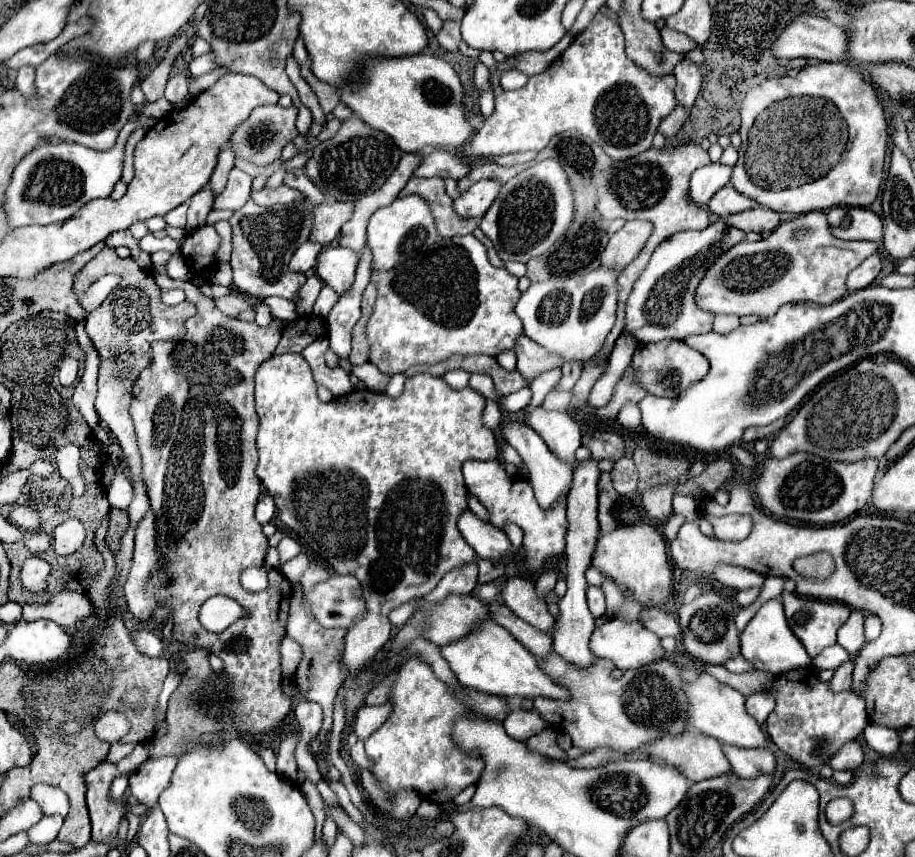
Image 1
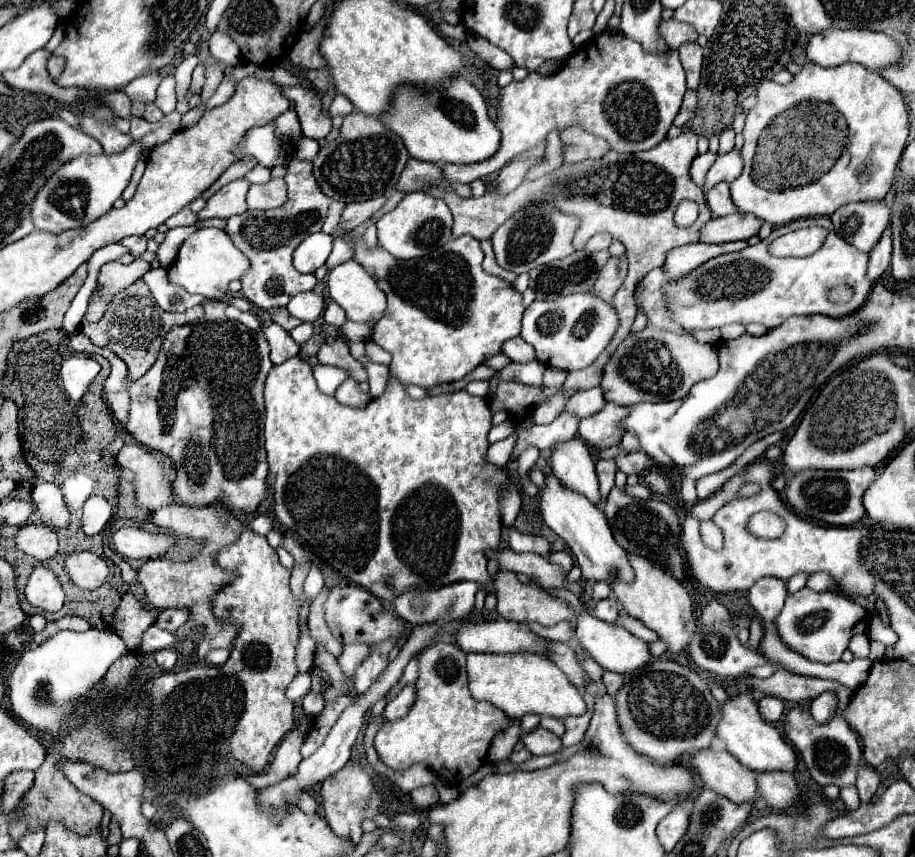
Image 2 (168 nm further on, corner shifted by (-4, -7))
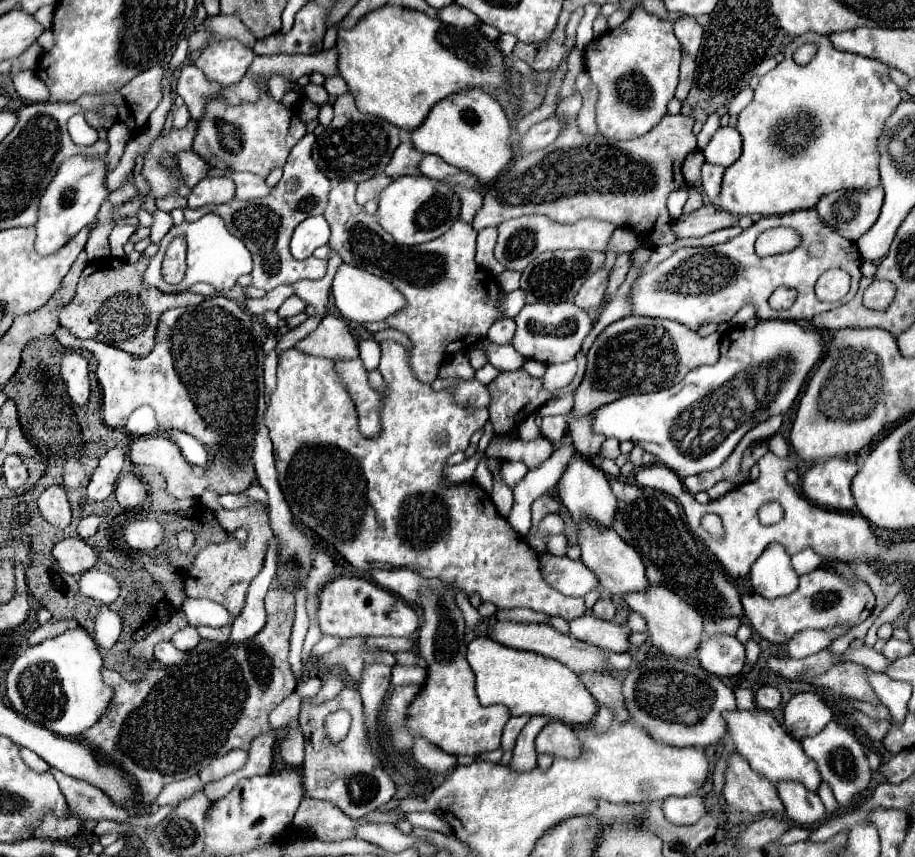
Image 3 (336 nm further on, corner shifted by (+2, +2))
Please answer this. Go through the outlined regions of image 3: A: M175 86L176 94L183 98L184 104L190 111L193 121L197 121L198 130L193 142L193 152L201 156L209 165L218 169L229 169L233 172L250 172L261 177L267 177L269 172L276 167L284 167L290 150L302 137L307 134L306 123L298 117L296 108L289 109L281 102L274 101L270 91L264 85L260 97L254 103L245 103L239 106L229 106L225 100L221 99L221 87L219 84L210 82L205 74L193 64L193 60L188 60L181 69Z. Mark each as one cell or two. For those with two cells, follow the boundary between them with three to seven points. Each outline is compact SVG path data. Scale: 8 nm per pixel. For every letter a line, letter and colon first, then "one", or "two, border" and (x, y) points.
A: one

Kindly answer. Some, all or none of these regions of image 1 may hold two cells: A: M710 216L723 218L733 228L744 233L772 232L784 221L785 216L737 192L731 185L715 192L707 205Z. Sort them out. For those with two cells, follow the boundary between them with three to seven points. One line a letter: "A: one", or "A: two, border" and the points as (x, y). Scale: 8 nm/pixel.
A: two, border (760, 207), (739, 211), (724, 218)

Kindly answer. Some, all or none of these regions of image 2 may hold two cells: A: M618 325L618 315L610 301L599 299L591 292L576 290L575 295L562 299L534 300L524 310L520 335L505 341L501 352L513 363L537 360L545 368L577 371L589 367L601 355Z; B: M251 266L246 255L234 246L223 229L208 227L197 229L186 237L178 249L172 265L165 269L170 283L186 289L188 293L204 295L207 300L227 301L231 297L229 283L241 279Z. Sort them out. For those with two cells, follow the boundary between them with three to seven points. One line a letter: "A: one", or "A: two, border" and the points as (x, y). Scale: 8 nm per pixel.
A: two, border (519, 336), (533, 348), (535, 359)
B: one

